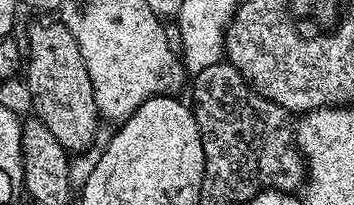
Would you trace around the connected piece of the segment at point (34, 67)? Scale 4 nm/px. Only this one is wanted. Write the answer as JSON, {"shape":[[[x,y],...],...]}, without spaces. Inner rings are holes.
{"shape":[[[37,22],[29,30],[29,46],[27,42],[27,74],[29,70],[29,94],[33,97],[33,106],[43,124],[51,128],[51,133],[67,152],[82,152],[90,149],[97,138],[97,122],[99,115],[95,104],[95,92],[91,84],[91,76],[87,72],[87,64],[79,52],[79,44],[73,33],[65,27],[64,22]]]}

